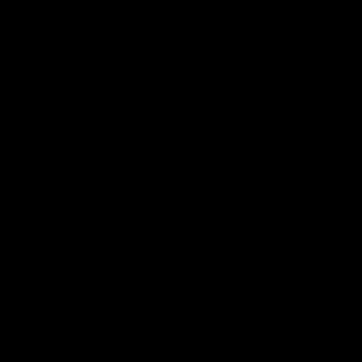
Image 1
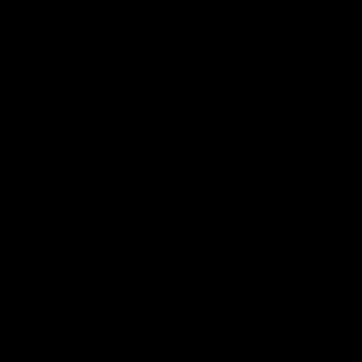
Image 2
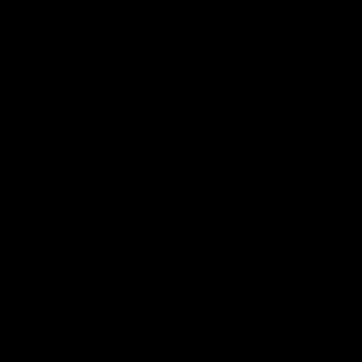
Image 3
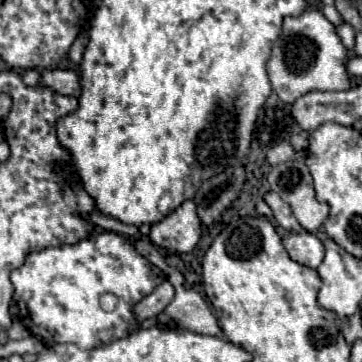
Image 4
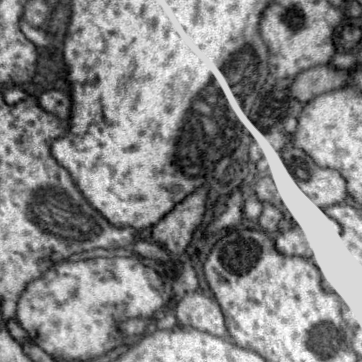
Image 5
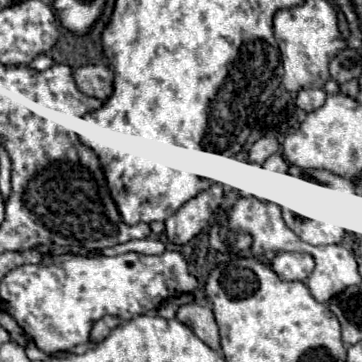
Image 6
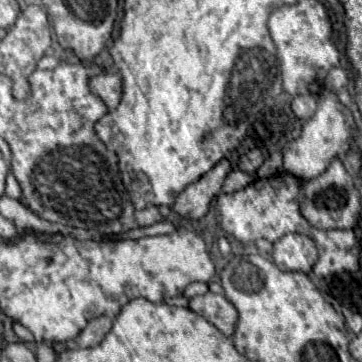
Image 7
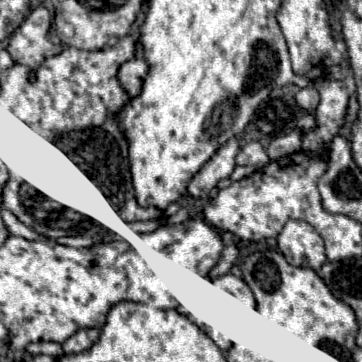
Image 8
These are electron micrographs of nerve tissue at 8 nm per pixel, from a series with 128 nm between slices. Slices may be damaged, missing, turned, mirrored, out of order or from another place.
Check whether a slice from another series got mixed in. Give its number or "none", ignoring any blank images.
none

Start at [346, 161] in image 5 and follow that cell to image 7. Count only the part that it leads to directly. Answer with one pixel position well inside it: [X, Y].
[326, 136]

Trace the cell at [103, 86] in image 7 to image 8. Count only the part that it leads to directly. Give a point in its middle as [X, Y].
[132, 75]

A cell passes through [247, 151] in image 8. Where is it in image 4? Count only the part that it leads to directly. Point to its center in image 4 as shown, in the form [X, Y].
[284, 152]

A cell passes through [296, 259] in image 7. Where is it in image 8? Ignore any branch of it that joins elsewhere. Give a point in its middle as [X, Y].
[300, 244]

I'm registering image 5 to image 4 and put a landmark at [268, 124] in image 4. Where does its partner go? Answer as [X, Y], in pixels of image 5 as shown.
[263, 111]

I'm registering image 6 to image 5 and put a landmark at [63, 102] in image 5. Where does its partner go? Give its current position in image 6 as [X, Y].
[86, 78]

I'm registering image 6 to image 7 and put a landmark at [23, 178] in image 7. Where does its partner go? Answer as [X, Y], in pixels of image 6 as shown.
[18, 191]

